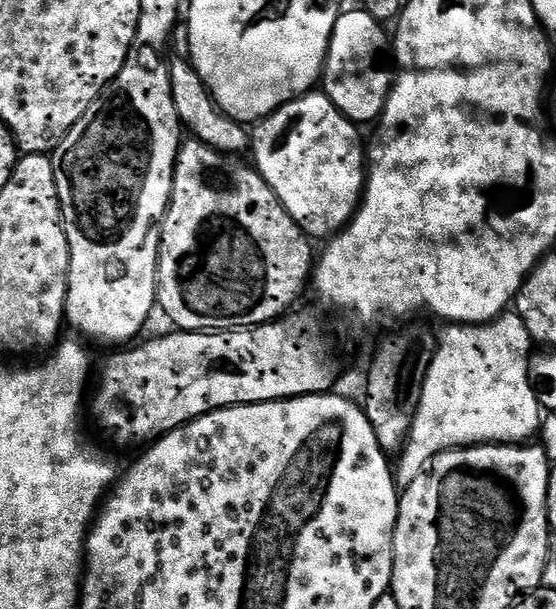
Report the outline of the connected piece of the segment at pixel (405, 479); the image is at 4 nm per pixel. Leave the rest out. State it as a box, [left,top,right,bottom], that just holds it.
[396,311,540,487]

